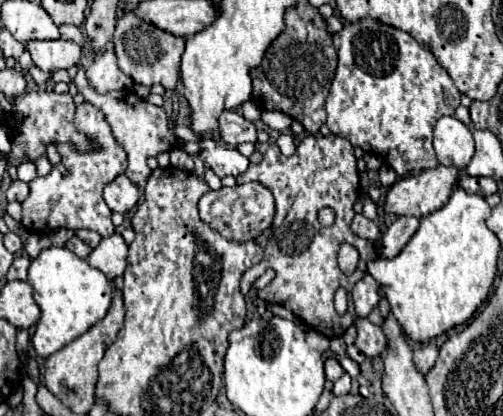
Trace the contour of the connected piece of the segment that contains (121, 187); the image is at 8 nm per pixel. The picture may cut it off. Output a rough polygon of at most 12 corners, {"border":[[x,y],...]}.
{"border":[[126,174],[104,188],[110,210],[134,208],[140,188]]}

